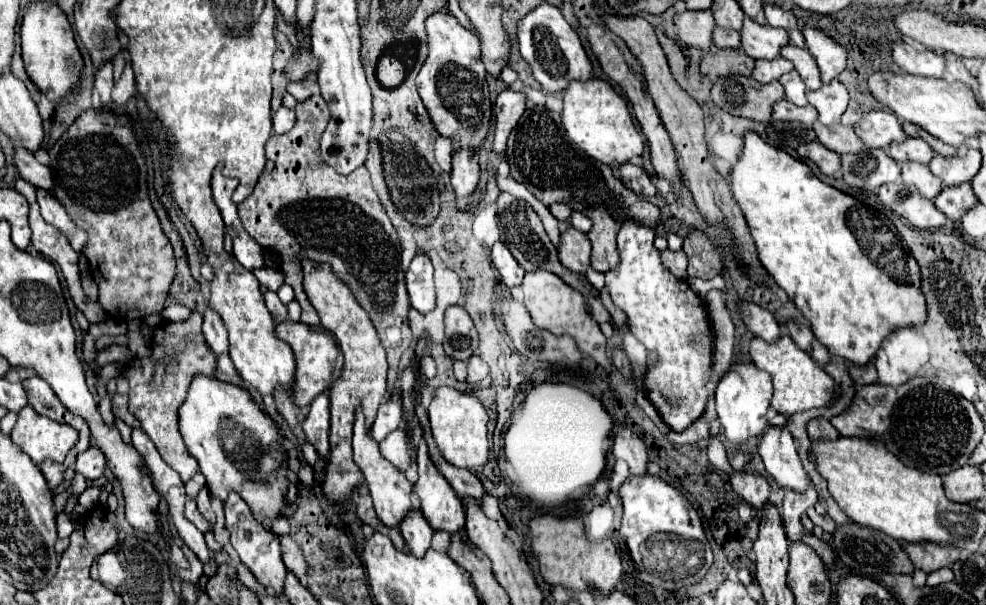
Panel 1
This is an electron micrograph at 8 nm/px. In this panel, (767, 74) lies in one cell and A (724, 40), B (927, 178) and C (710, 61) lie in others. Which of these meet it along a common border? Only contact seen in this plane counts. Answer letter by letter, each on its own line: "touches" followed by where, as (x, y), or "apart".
A: apart
B: apart
C: touches (752, 69)

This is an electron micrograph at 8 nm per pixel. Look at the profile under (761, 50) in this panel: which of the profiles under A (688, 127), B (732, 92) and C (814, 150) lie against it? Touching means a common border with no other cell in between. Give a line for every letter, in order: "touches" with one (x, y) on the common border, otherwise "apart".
A: apart
B: apart
C: apart

